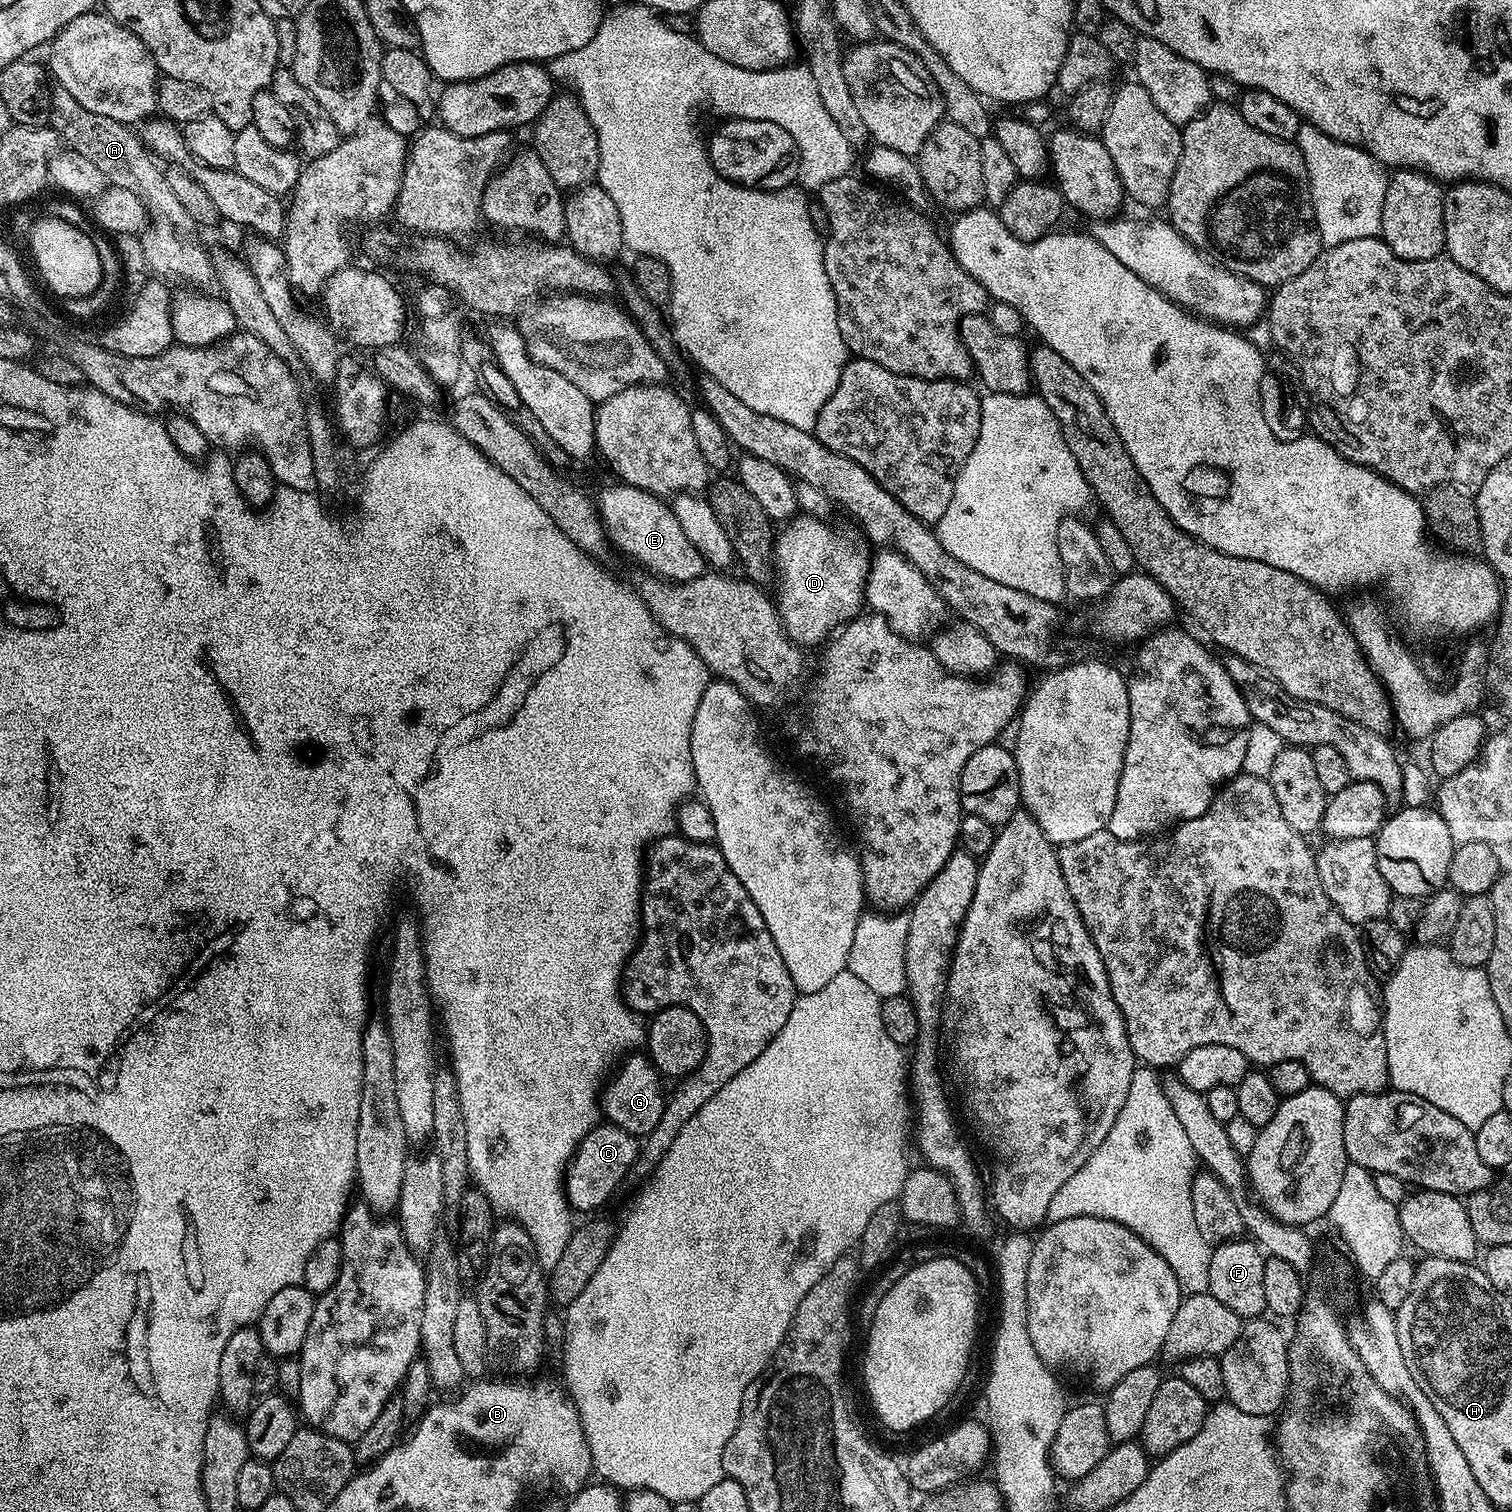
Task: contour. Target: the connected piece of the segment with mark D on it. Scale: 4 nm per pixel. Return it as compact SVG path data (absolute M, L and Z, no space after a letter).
M797 515L781 527L785 528L780 537L775 537L772 546L774 572L781 580L776 596L774 592L778 619L790 639L800 646L818 643L836 623L839 625L841 621L853 619L865 603L869 557L864 557L846 537L839 536L828 524L827 519Z

